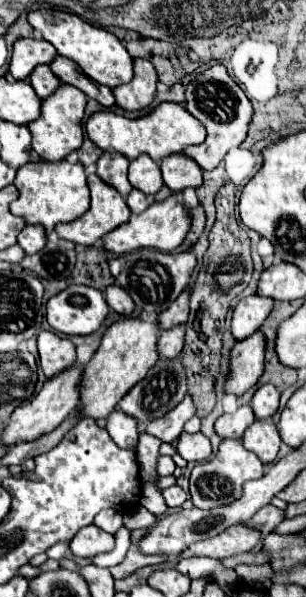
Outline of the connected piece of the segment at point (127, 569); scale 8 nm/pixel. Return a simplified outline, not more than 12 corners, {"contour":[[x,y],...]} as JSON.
{"contour":[[148,529],[132,531],[132,545],[120,565],[110,569],[124,579],[140,567],[168,561],[164,555],[144,555],[140,541]]}

